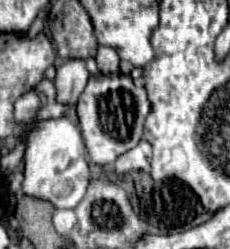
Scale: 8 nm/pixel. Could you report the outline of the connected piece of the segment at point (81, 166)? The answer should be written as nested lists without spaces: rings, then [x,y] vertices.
[[[68,117],[36,121],[36,127],[28,133],[26,141],[22,191],[30,197],[50,201],[56,209],[74,209],[82,201],[88,181],[90,167],[78,125],[74,125]]]

